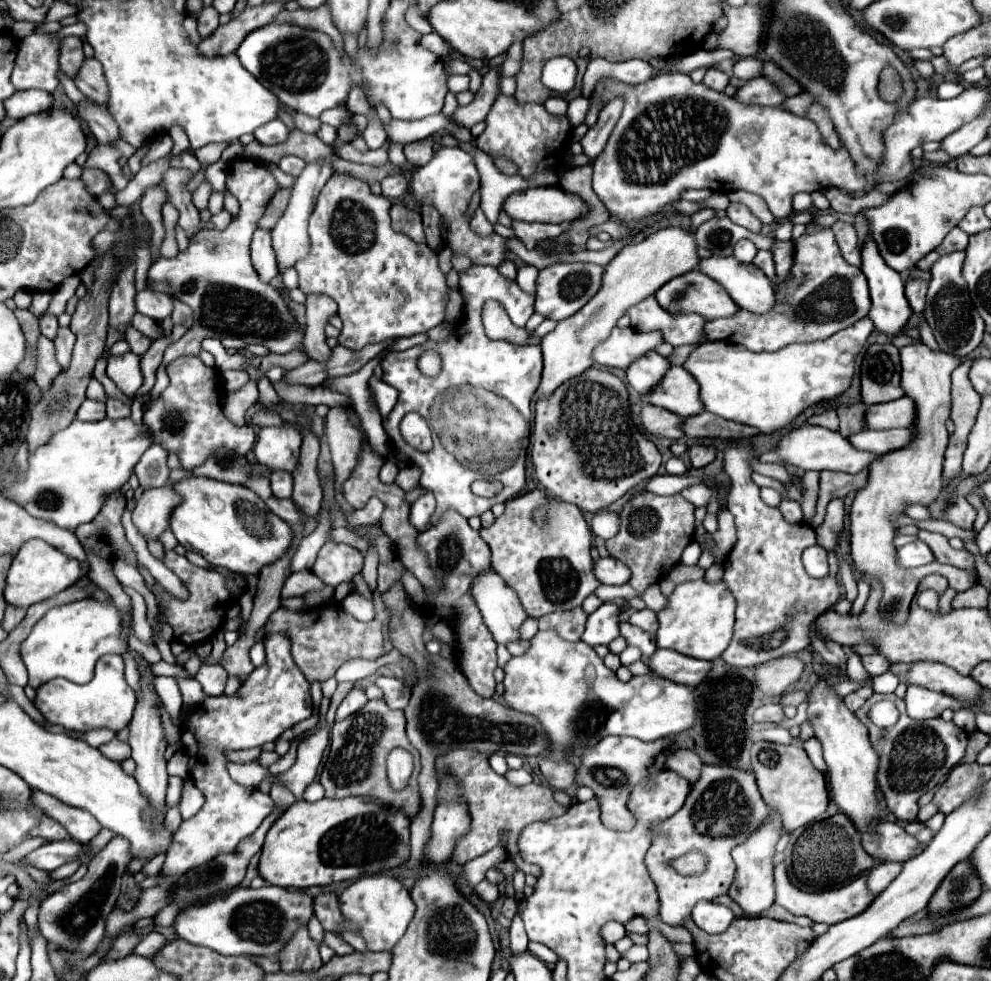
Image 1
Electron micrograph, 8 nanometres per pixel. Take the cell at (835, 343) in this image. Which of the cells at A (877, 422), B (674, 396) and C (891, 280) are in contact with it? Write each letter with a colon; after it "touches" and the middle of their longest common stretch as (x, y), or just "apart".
A: apart
B: touches (698, 385)
C: touches (870, 321)

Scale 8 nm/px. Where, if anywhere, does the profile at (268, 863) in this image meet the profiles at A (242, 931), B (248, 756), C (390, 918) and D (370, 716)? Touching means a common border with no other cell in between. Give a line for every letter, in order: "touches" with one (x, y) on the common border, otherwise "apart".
A: touches (286, 887)
B: apart
C: touches (365, 874)
D: touches (375, 798)

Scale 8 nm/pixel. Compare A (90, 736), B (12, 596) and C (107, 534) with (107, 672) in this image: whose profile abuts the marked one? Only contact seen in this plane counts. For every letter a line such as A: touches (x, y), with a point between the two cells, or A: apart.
A: touches (101, 728)
B: apart
C: apart

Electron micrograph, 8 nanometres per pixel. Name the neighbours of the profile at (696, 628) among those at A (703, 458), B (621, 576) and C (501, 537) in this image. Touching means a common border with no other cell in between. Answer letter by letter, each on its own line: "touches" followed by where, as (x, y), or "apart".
A: apart
B: apart
C: apart

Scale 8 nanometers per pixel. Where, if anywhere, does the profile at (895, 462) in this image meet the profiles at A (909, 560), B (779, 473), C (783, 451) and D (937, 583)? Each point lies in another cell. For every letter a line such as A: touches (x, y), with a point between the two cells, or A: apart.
A: touches (902, 565)
B: apart
C: touches (875, 461)
D: touches (934, 573)

